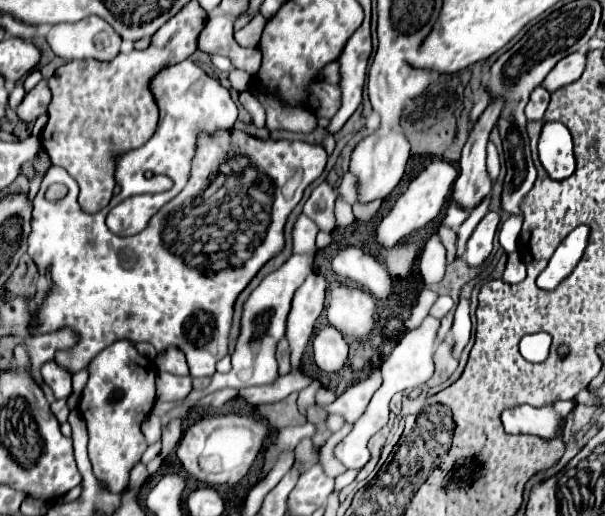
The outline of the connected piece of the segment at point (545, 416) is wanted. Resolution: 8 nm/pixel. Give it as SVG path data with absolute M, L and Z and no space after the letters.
M557 401L539 409L521 405L515 409L507 409L501 415L501 421L507 433L531 433L543 439L553 439L561 433L561 425L567 421L571 407L571 401Z

